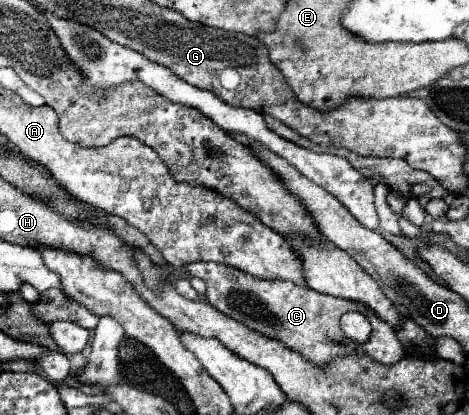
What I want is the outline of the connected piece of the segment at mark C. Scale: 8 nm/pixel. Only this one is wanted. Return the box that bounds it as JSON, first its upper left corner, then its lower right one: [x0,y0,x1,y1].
[186,263,404,365]

